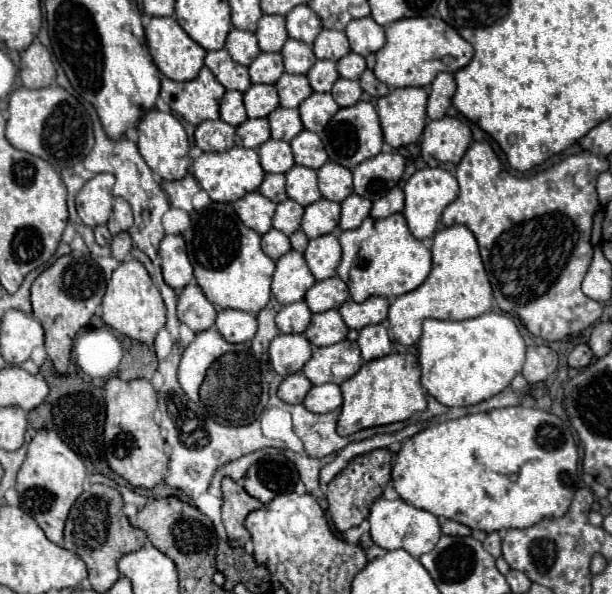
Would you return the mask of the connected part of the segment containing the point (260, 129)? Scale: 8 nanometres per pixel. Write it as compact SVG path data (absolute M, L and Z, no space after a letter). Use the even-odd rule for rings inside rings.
M246 119L236 127L236 145L258 149L264 141L270 139L268 119Z

